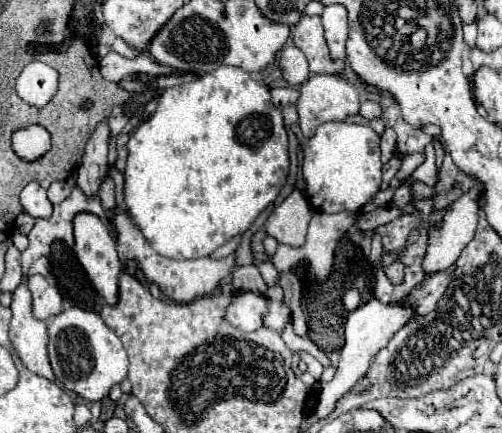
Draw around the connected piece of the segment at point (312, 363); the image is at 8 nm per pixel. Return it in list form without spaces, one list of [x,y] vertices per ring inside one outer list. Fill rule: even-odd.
[[[301,353],[301,359],[307,363],[307,371],[319,381],[321,379],[321,373],[323,373],[323,365],[315,357],[311,357],[309,353]]]

